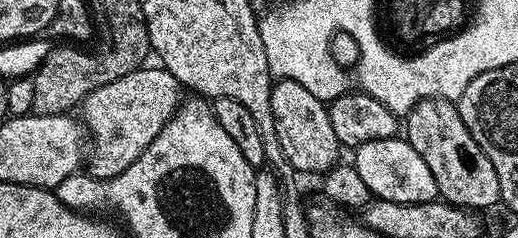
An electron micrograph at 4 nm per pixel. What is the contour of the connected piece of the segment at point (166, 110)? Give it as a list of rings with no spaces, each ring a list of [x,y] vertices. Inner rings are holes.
[[[142,66],[126,76],[118,76],[102,88],[94,88],[83,101],[84,119],[101,159],[101,165],[95,169],[98,177],[112,178],[123,174],[123,170],[139,159],[143,150],[147,150],[147,146],[151,146],[157,135],[178,115],[177,103],[181,100],[183,85],[164,66],[149,67]]]

